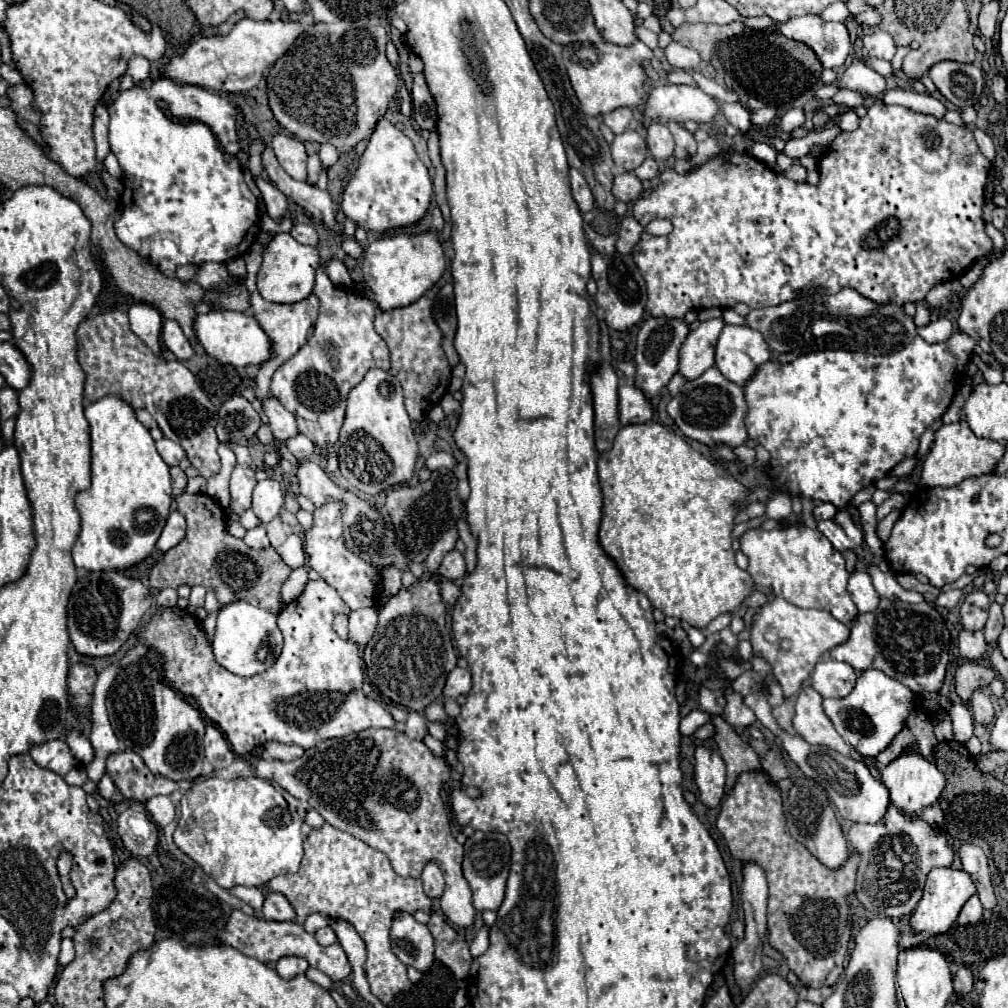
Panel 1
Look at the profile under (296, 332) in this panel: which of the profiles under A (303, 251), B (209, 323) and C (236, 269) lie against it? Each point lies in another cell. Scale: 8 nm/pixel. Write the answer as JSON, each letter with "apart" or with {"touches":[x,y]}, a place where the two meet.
{"A":{"touches":[267,299]},"B":{"touches":[266,335]},"C":{"touches":[245,267]}}

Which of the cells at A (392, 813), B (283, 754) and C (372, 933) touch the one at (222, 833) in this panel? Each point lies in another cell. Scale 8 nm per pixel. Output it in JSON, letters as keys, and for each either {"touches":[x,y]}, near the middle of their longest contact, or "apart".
{"A":{"touches":[263,777]},"B":"apart","C":{"touches":[299,864]}}

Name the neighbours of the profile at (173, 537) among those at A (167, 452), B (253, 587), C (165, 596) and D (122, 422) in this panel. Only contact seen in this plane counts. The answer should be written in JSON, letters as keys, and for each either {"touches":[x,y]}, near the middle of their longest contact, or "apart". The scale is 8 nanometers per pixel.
{"A":"apart","B":{"touches":[185,531]},"C":"apart","D":{"touches":[162,529]}}

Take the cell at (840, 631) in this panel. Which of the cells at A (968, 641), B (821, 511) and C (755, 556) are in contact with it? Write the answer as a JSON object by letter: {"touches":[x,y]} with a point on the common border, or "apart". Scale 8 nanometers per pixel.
{"A":"apart","B":"apart","C":{"touches":[814,607]}}

